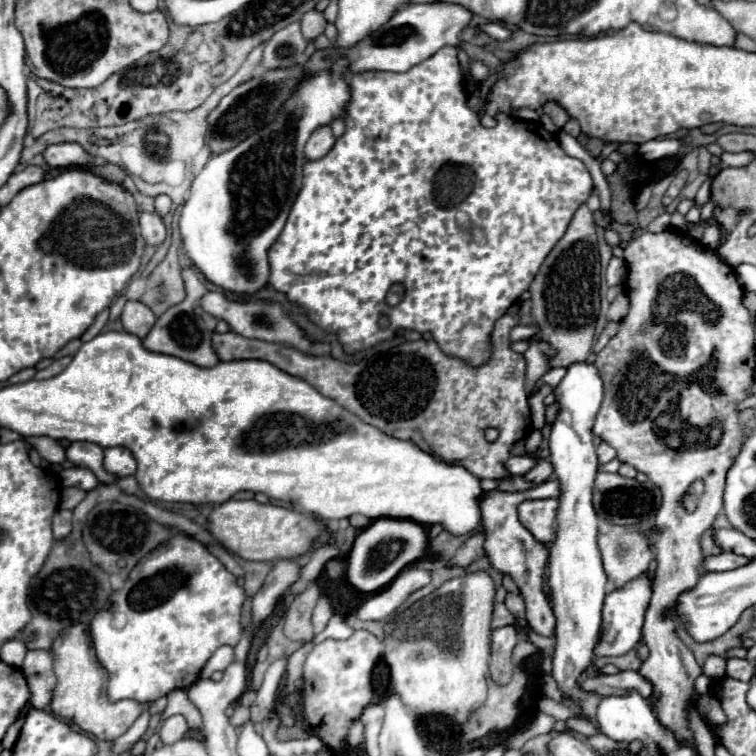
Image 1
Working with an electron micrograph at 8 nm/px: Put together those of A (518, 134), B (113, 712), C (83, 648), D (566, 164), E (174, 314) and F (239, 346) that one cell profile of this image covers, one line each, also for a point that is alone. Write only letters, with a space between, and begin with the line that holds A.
A D
B C
E
F

